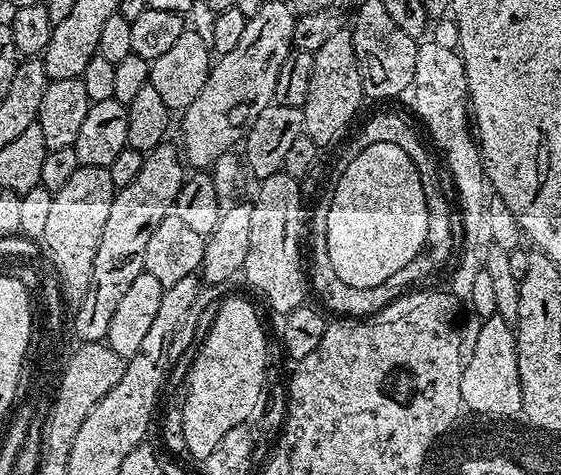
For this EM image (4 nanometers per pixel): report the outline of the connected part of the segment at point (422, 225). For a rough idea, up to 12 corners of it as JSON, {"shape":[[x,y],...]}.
{"shape":[[372,144],[335,179],[327,244],[353,288],[427,246],[413,160]]}

